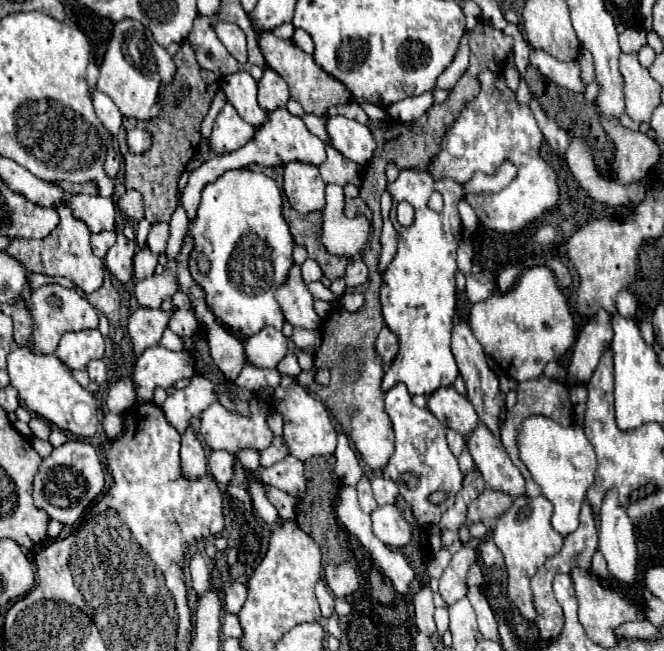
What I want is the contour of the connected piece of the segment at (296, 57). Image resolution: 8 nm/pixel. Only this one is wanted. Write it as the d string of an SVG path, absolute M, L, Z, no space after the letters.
M262 32L260 34L260 46L264 52L266 64L286 80L292 100L296 100L304 108L304 112L324 116L324 112L328 108L350 102L350 92L344 88L344 84L340 84L338 80L332 80L332 76L328 76L324 70L320 70L316 66L314 58L310 54L306 54L304 50L300 50L292 40L278 38L272 32Z

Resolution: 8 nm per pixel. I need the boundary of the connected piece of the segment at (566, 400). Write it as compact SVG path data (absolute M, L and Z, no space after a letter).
M540 376L536 380L528 380L528 382L520 382L518 384L518 402L512 410L506 410L506 422L502 426L502 444L510 456L510 460L516 464L516 468L520 468L522 476L526 480L530 480L532 476L528 476L528 468L524 468L524 462L520 460L520 452L516 448L516 436L520 436L520 420L524 420L524 416L552 416L552 420L556 420L558 424L572 424L572 402L570 402L570 388L566 382L558 382L558 380L548 380L546 376Z

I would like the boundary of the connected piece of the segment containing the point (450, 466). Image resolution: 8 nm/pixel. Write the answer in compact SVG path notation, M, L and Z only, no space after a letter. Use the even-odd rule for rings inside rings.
M396 384L386 392L386 414L394 424L396 450L384 468L384 476L394 480L394 484L400 488L400 494L412 506L418 524L432 526L440 522L444 510L454 504L454 496L460 492L464 480L464 474L458 468L458 460L446 444L446 424L440 424L440 420L432 416L430 410L418 408L410 400L404 384ZM436 490L444 490L448 494L448 498L438 506L428 500L428 496Z

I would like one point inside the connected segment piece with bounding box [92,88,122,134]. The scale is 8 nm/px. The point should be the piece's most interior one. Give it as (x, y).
(107, 112)

